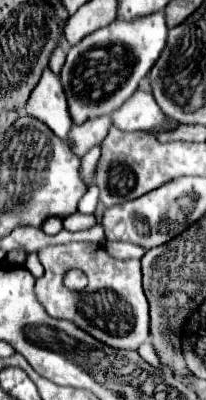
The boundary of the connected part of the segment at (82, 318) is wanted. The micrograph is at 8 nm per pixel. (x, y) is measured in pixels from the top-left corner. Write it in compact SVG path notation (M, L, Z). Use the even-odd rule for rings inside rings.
M94 242L48 246L40 250L38 256L44 266L44 276L36 280L34 292L52 318L72 320L90 336L112 348L136 350L150 338L148 300L142 292L140 260L116 260L104 250L104 246ZM70 268L80 268L88 276L88 286L82 292L70 292L62 286L62 276Z

